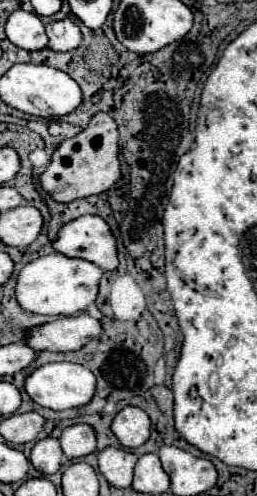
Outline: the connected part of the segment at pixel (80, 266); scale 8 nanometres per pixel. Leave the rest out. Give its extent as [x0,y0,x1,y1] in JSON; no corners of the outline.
[17,253,103,315]

